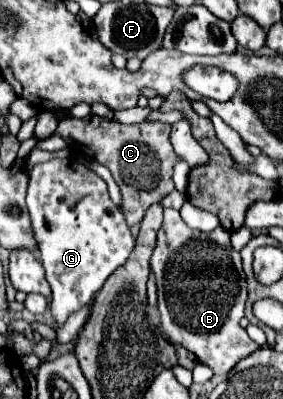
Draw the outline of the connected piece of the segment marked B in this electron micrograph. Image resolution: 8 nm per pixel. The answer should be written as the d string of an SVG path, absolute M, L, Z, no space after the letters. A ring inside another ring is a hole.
M167 208L163 224L157 232L157 246L151 256L151 270L157 278L159 292L159 312L161 312L161 330L163 334L193 352L199 362L207 364L215 374L227 374L243 356L255 352L259 344L255 344L245 328L241 328L239 320L245 316L247 302L247 276L241 266L241 256L231 250L231 234L221 226L213 232L205 234L189 228L177 210Z

